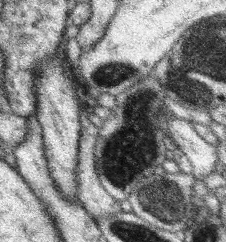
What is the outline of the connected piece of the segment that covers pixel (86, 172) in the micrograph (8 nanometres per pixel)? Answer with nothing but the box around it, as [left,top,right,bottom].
[75,104,121,218]

